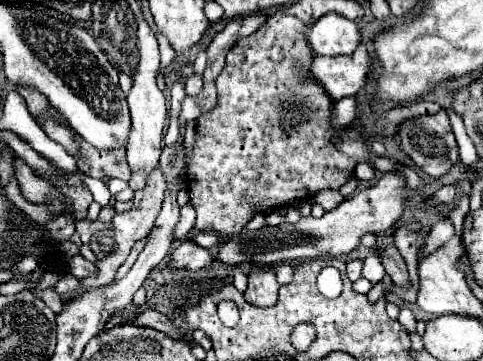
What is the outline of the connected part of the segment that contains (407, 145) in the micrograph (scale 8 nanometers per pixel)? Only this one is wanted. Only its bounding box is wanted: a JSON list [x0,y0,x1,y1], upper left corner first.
[398,110,458,178]

